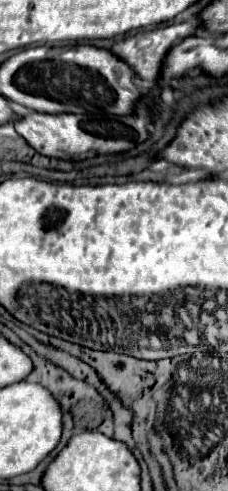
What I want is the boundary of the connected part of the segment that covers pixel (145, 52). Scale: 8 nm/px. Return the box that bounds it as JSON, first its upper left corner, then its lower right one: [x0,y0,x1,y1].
[111,21,199,81]

